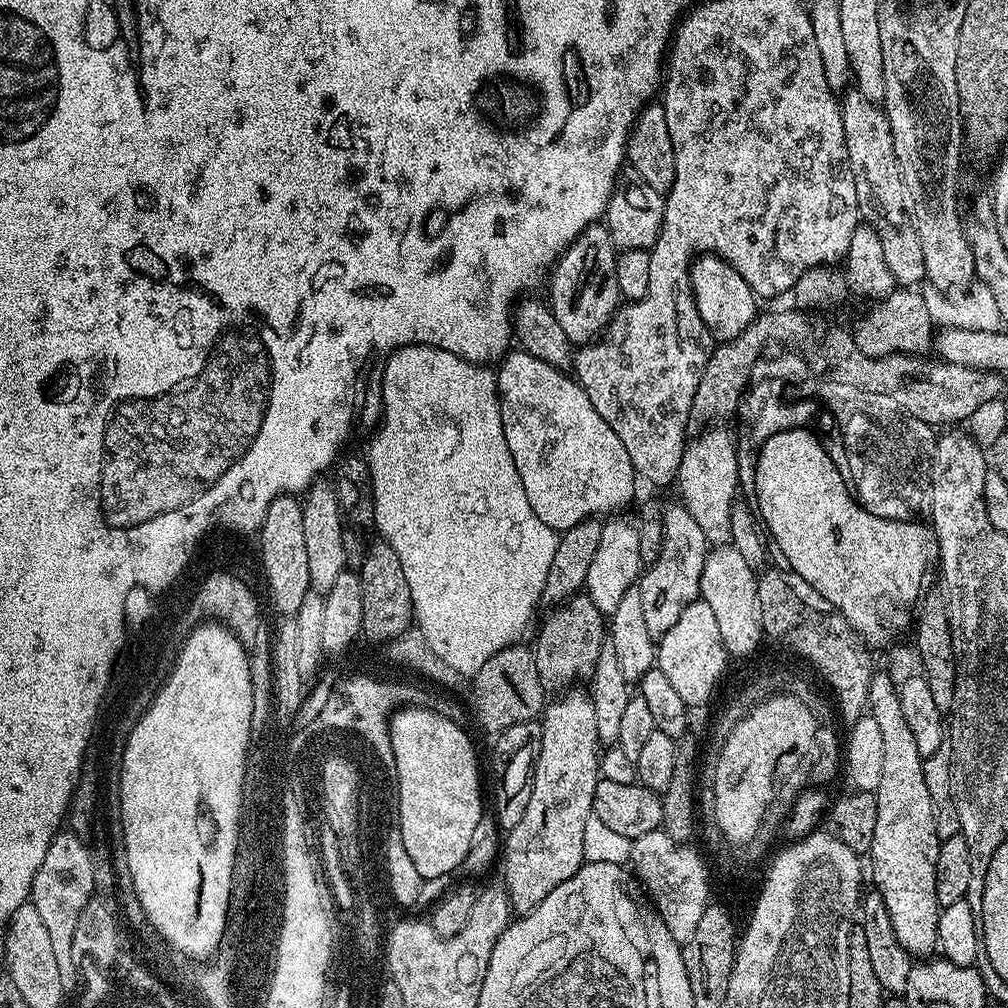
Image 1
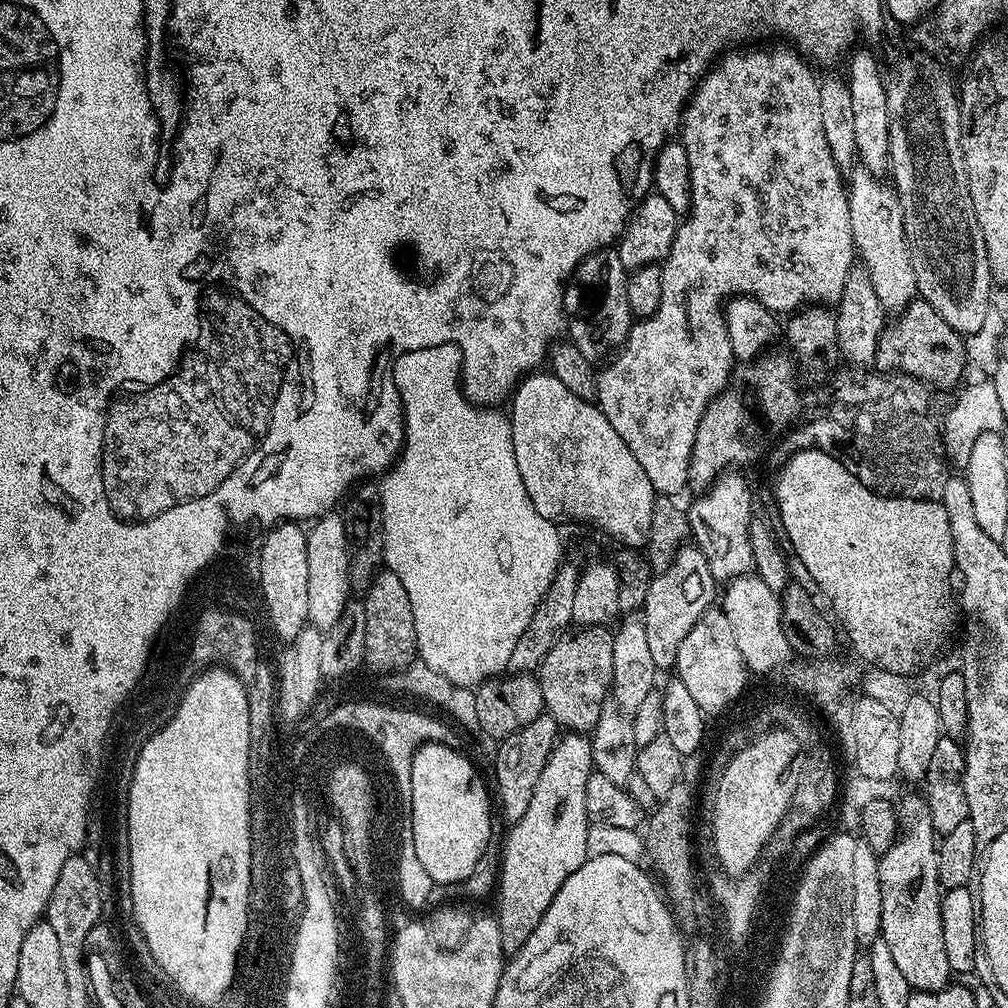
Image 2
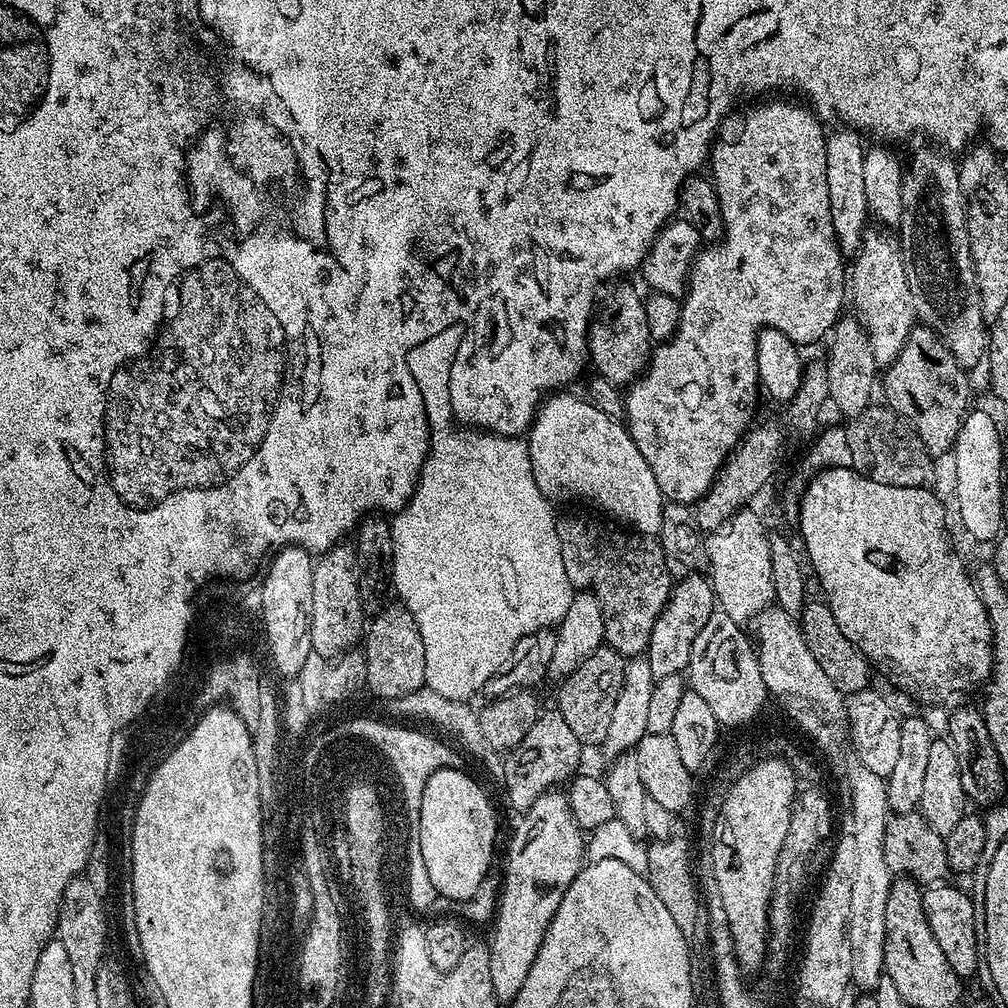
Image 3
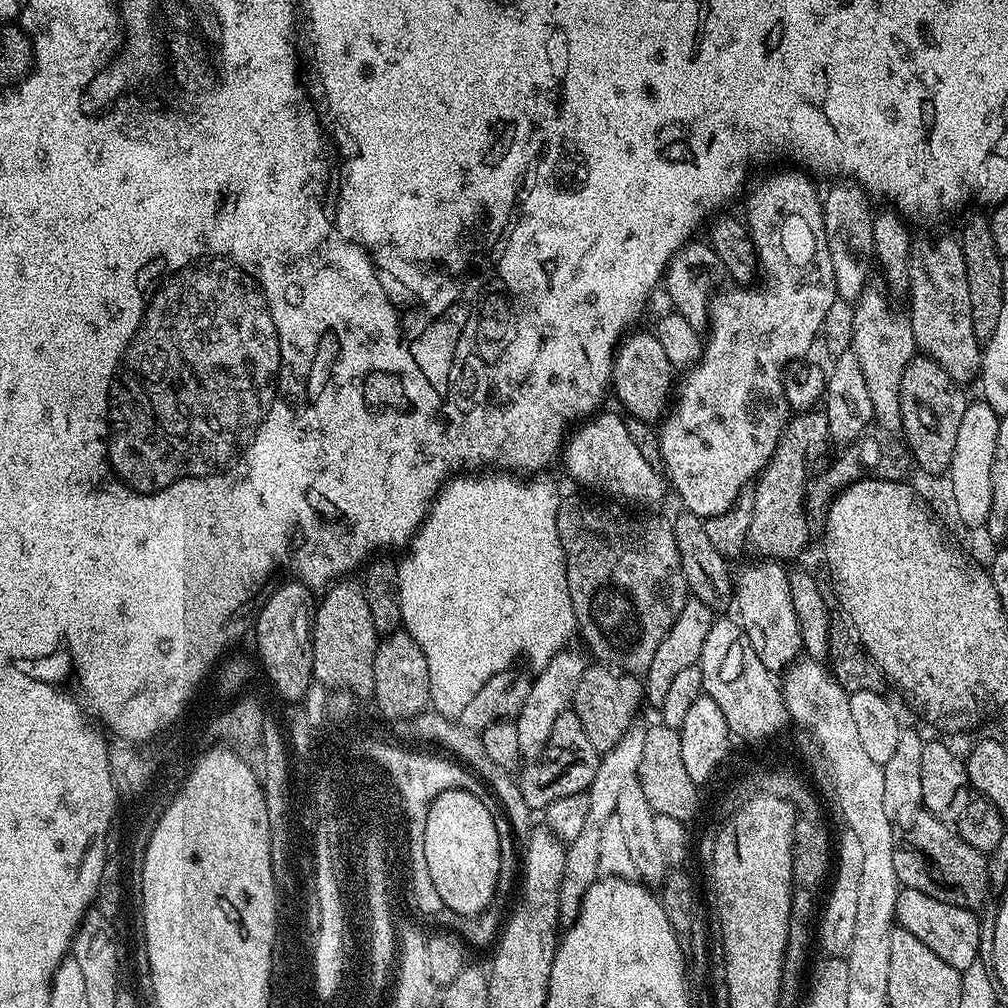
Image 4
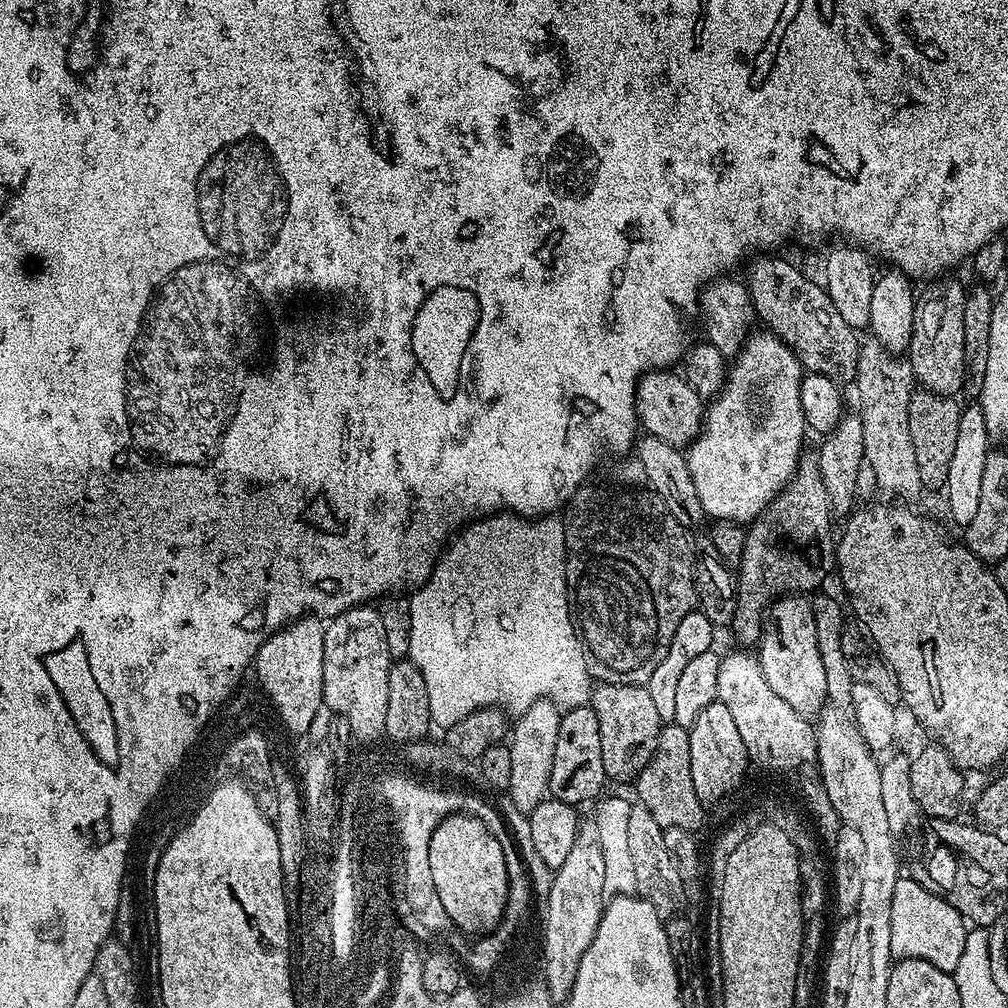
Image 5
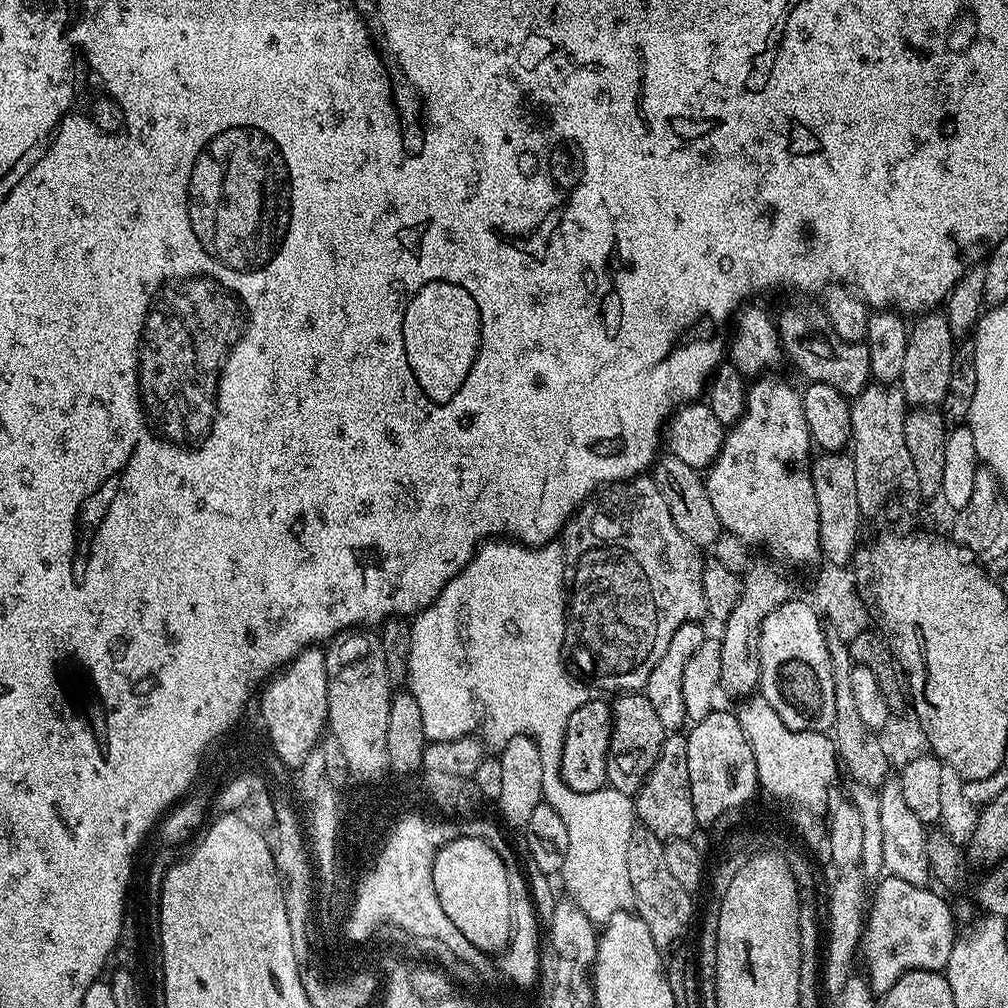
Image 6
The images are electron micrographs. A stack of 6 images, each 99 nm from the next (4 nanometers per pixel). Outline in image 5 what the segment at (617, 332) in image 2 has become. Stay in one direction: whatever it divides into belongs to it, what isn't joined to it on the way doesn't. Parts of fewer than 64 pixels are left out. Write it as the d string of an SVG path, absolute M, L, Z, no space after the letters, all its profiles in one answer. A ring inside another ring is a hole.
M679 371L645 372L636 383L636 419L639 427L649 436L662 438L662 442L670 442L674 447L683 449L696 439L704 426L705 415L705 401Z

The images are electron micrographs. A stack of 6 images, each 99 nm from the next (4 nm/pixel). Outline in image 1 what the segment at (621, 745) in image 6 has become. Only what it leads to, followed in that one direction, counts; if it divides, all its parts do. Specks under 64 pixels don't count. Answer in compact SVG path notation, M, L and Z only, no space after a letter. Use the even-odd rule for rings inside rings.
M586 594L571 596L549 612L552 613L545 618L534 643L538 674L545 689L568 690L577 682L587 681L591 677L598 654L606 643L606 616Z

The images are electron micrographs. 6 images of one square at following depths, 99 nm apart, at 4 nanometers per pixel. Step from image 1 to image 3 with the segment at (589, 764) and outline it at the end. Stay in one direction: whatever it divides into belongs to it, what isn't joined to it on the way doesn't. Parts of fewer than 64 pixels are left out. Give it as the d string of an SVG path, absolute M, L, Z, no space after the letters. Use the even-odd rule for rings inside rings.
M563 791L543 792L519 820L520 825L508 844L508 861L502 864L503 885L491 925L492 941L486 944L494 994L501 1002L515 1000L518 990L522 990L522 982L526 982L526 974L530 974L542 938L558 906L562 906L570 882L574 882L586 863L586 836L574 823L574 814L570 814L568 798Z

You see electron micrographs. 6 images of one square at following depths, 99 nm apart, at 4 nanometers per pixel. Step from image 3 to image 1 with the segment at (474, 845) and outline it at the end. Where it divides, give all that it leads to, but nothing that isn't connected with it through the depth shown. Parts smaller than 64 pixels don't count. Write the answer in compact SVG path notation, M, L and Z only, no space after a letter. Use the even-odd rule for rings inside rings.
M401 707L391 713L388 726L396 759L399 784L397 813L406 854L410 854L410 862L414 862L414 870L418 870L421 881L451 877L452 871L465 863L474 826L486 813L486 807L480 801L480 764L476 761L476 748L457 721L427 707Z

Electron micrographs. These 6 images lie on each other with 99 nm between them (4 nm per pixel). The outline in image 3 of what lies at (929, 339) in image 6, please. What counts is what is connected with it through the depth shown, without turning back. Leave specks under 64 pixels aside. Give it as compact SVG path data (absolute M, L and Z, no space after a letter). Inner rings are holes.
M936 148L918 149L904 168L898 243L904 254L910 294L914 294L917 321L925 328L933 328L944 339L961 368L972 370L987 357L990 328L982 318L982 302L970 258L960 169L947 151Z

